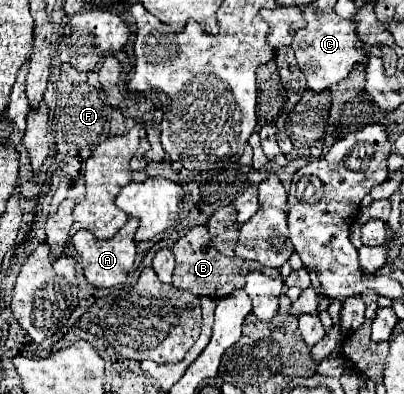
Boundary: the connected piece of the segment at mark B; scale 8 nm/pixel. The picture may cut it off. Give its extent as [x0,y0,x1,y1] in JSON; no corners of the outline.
[173,226,281,298]

